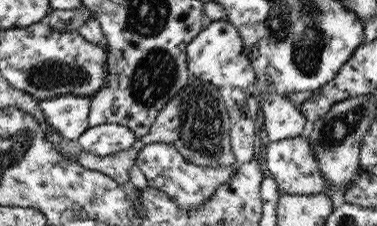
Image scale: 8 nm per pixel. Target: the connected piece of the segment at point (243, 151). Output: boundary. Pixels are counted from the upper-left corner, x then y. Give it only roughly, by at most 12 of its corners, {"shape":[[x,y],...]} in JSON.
{"shape":[[235,119],[232,152],[238,164],[257,156],[254,149],[255,120]]}

